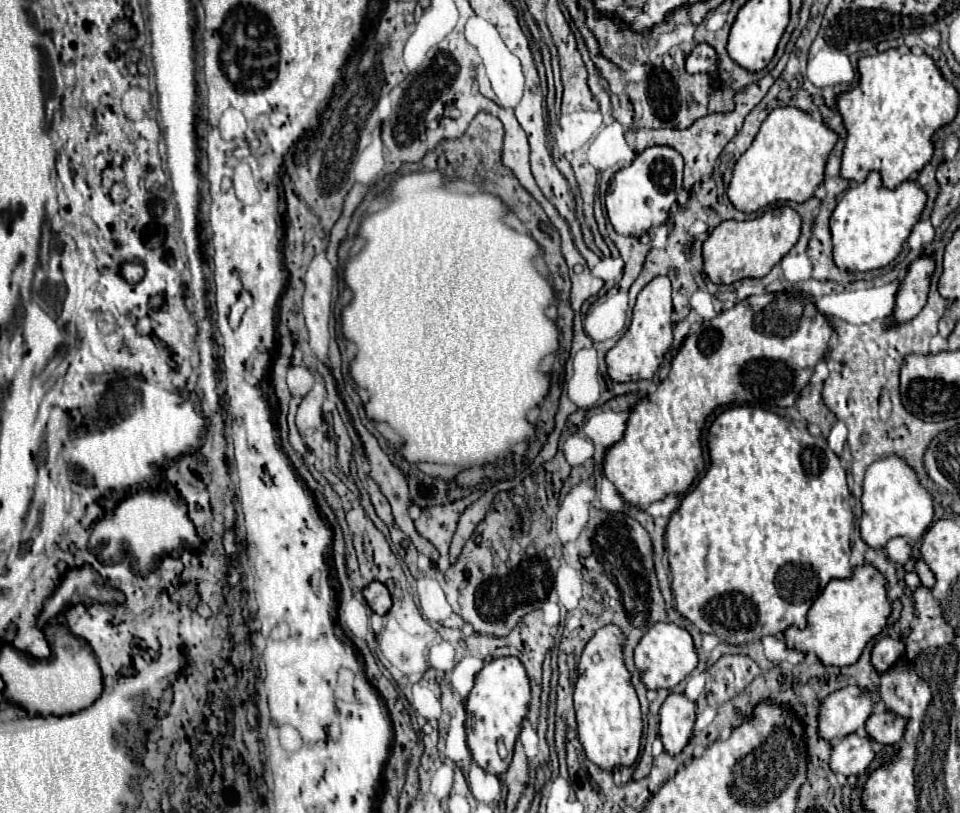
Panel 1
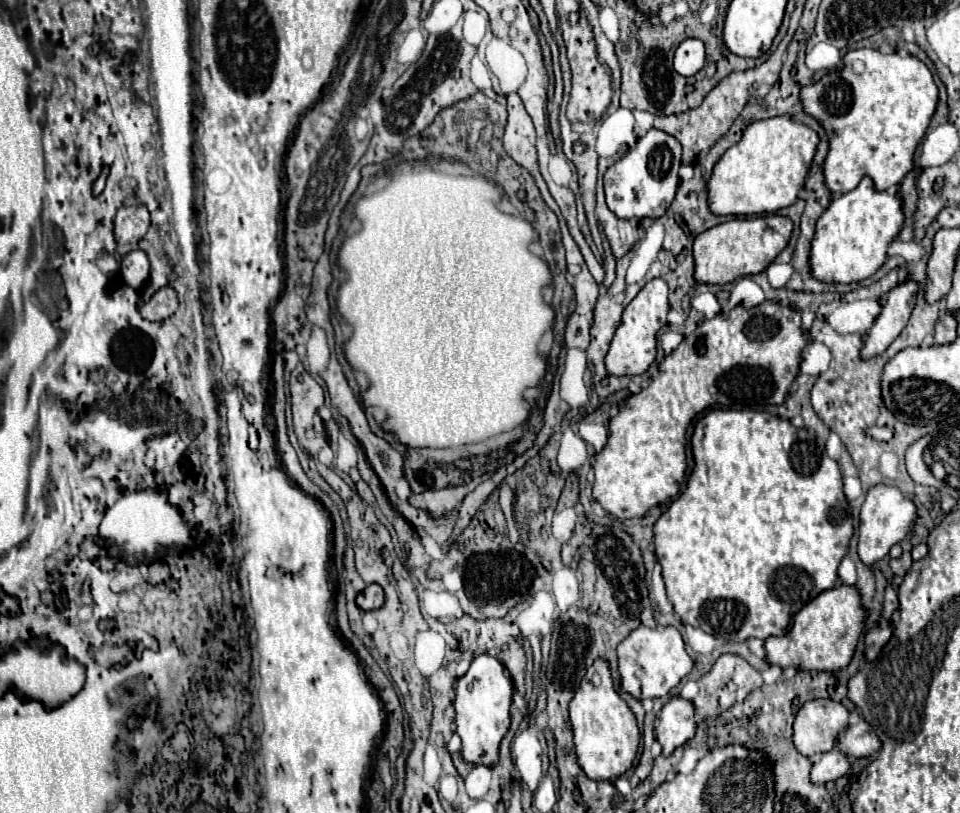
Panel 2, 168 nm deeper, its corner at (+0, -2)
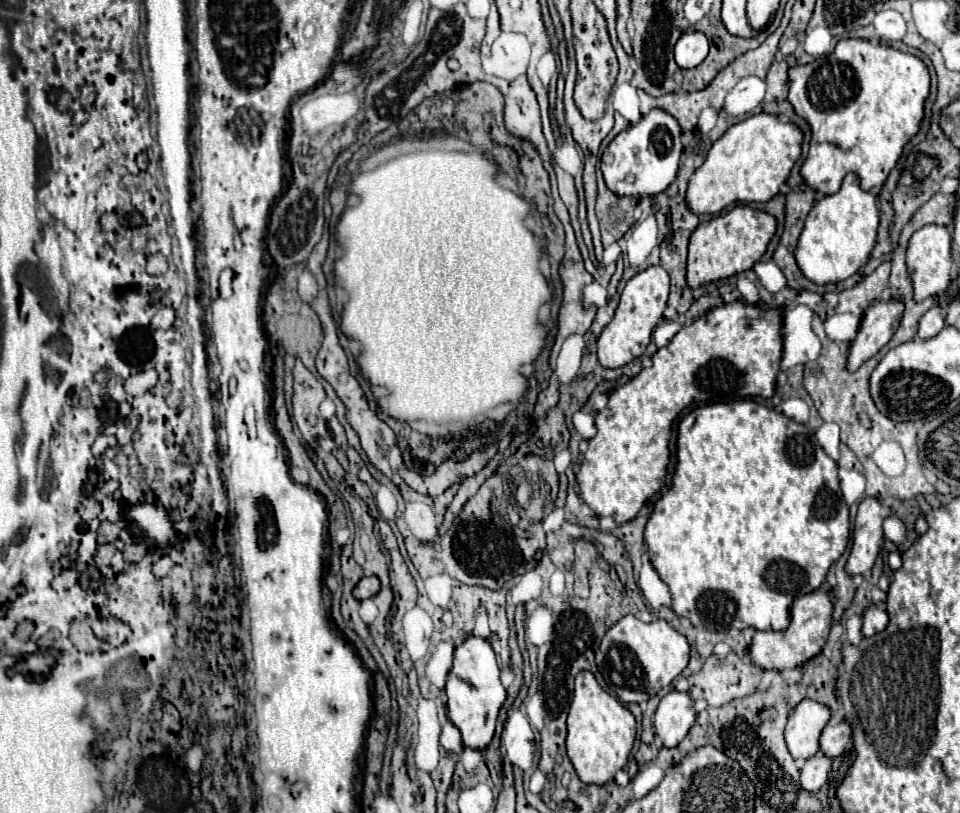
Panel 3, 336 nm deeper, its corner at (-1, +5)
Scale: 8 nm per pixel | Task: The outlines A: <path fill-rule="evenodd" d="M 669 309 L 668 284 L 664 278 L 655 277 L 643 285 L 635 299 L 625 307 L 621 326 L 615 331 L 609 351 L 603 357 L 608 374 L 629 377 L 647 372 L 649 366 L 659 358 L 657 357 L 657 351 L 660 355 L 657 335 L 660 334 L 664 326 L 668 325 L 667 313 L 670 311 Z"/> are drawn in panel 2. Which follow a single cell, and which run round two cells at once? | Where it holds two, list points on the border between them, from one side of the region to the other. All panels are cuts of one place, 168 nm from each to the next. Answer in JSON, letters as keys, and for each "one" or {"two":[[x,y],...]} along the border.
{"A":"one"}

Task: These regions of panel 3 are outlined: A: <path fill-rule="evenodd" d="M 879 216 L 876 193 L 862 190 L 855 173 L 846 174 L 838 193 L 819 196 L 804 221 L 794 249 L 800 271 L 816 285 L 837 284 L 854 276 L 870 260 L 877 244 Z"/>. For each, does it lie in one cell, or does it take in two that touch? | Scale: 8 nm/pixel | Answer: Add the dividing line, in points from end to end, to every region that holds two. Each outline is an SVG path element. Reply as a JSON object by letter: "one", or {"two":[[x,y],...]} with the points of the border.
{"A":"one"}

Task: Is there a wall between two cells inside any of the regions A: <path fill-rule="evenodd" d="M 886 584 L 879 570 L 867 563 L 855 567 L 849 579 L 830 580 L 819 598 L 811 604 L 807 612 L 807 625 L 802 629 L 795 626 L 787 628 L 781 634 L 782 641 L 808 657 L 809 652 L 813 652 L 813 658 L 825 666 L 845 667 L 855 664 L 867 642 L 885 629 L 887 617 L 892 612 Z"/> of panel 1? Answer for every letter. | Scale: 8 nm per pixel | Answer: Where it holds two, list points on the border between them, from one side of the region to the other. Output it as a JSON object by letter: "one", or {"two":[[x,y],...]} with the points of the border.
{"A":"one"}

